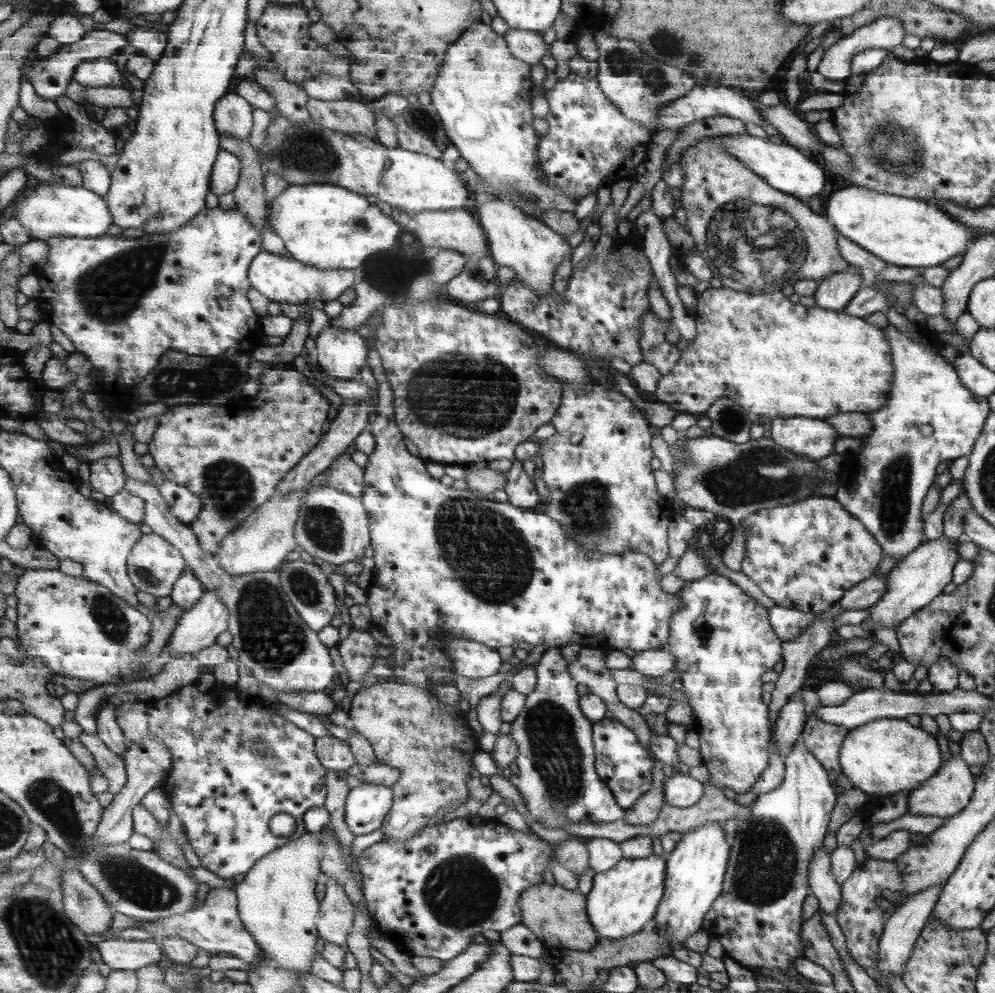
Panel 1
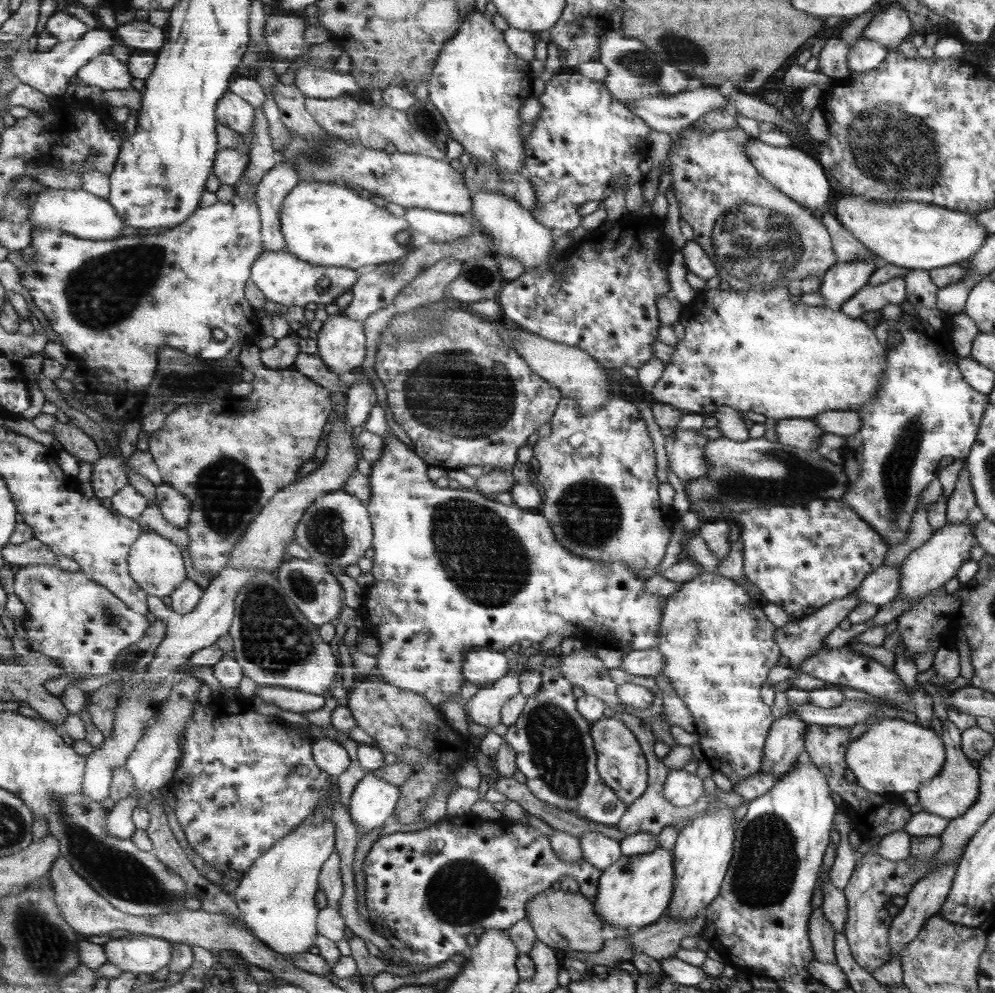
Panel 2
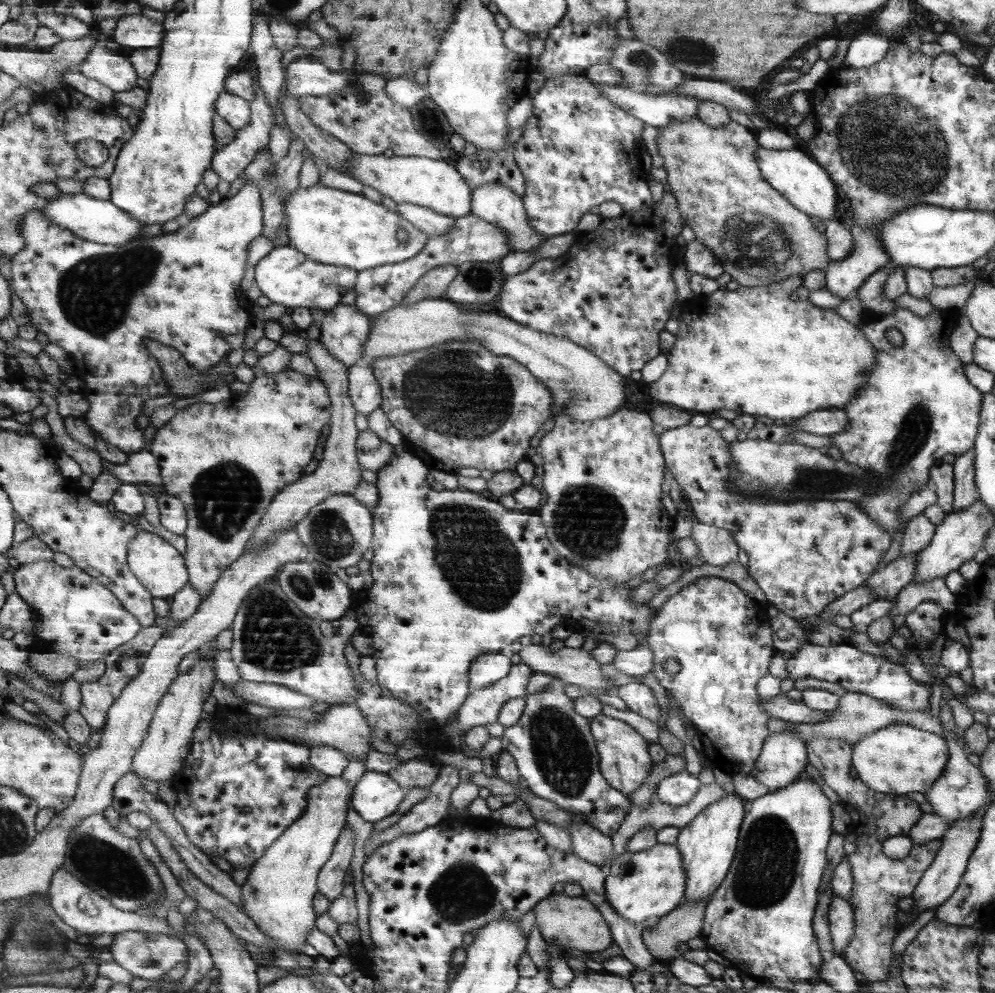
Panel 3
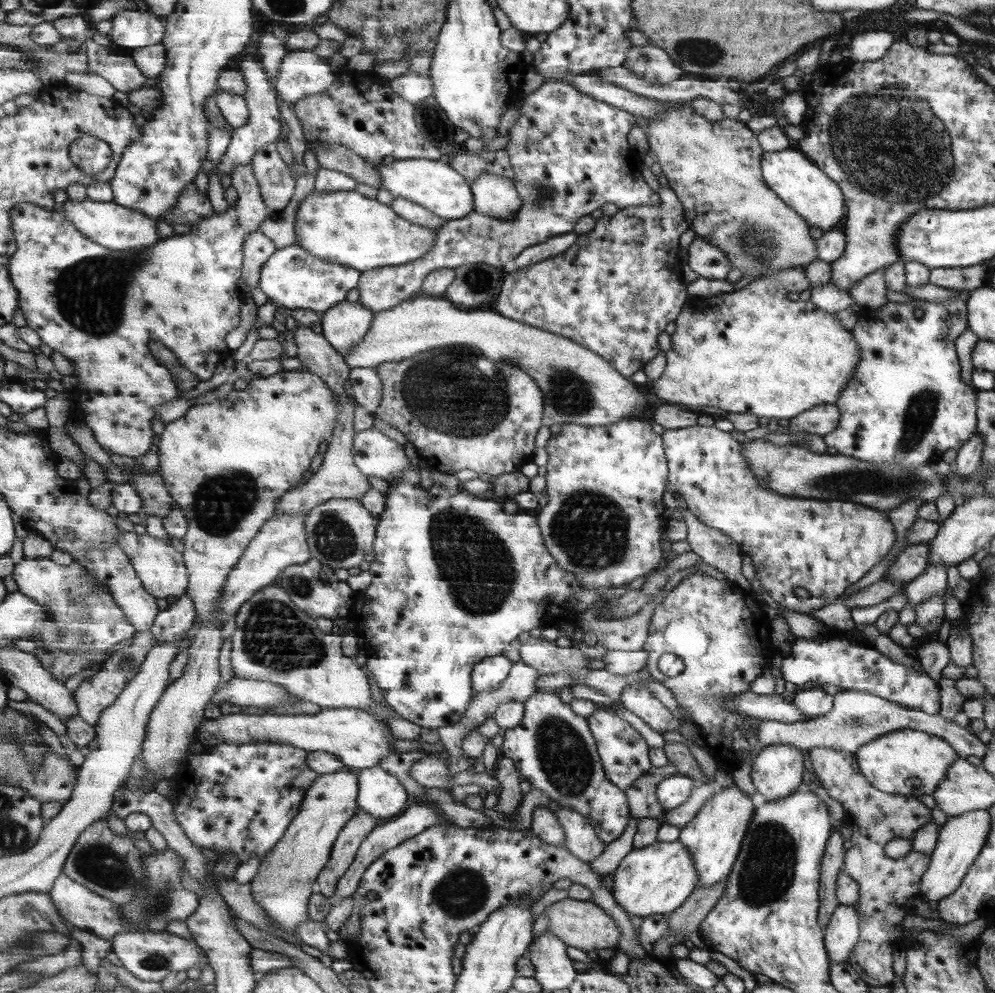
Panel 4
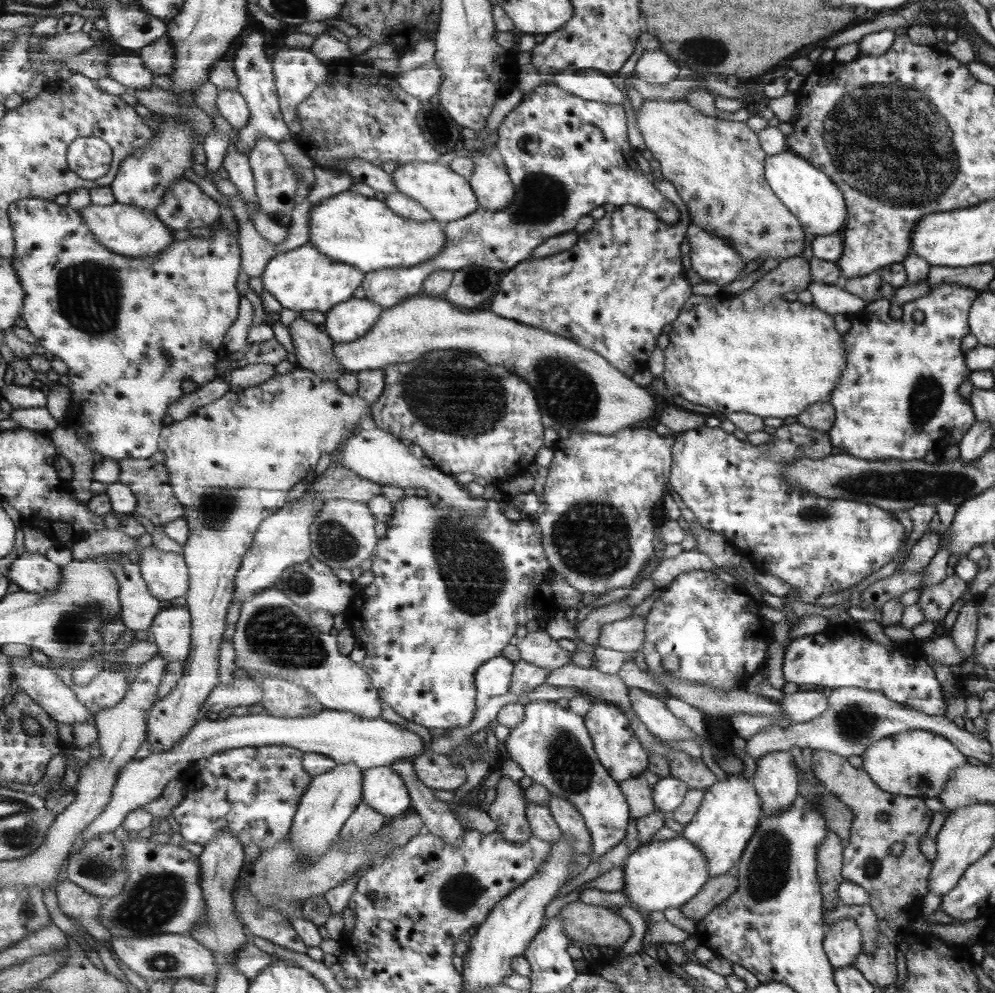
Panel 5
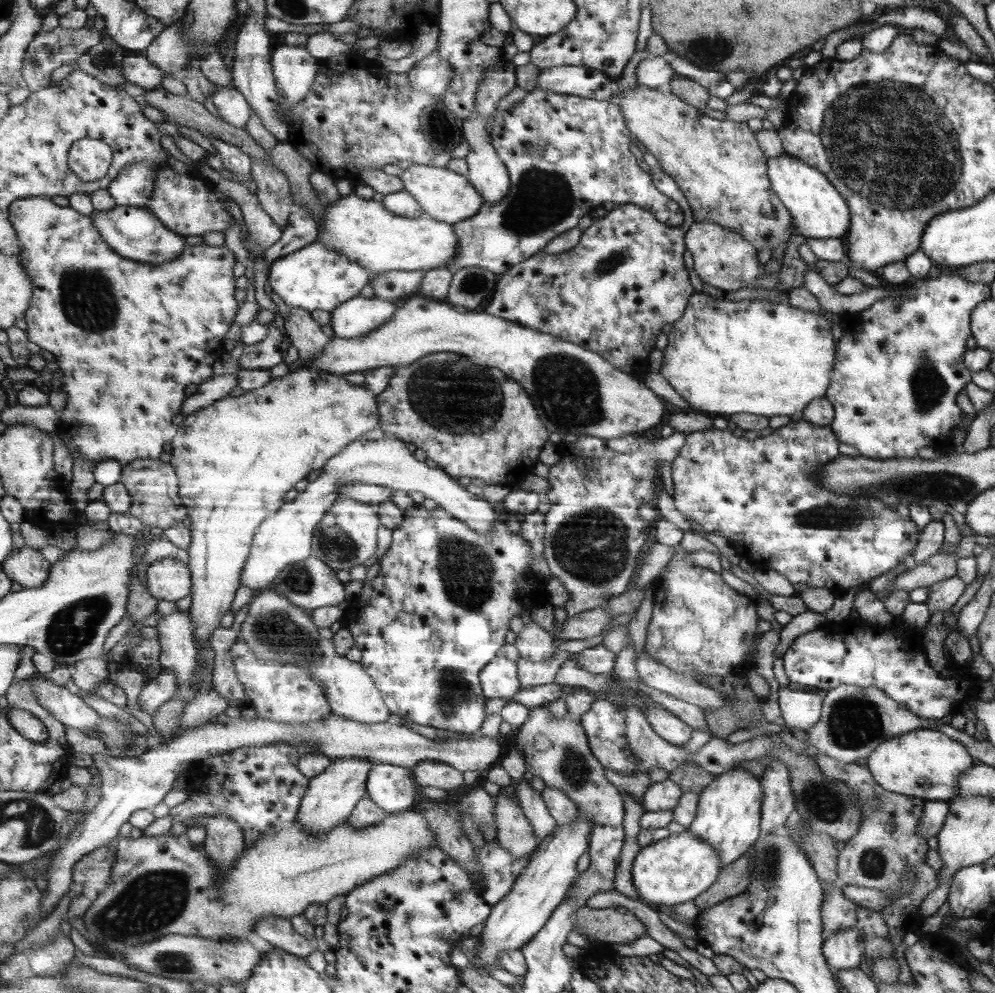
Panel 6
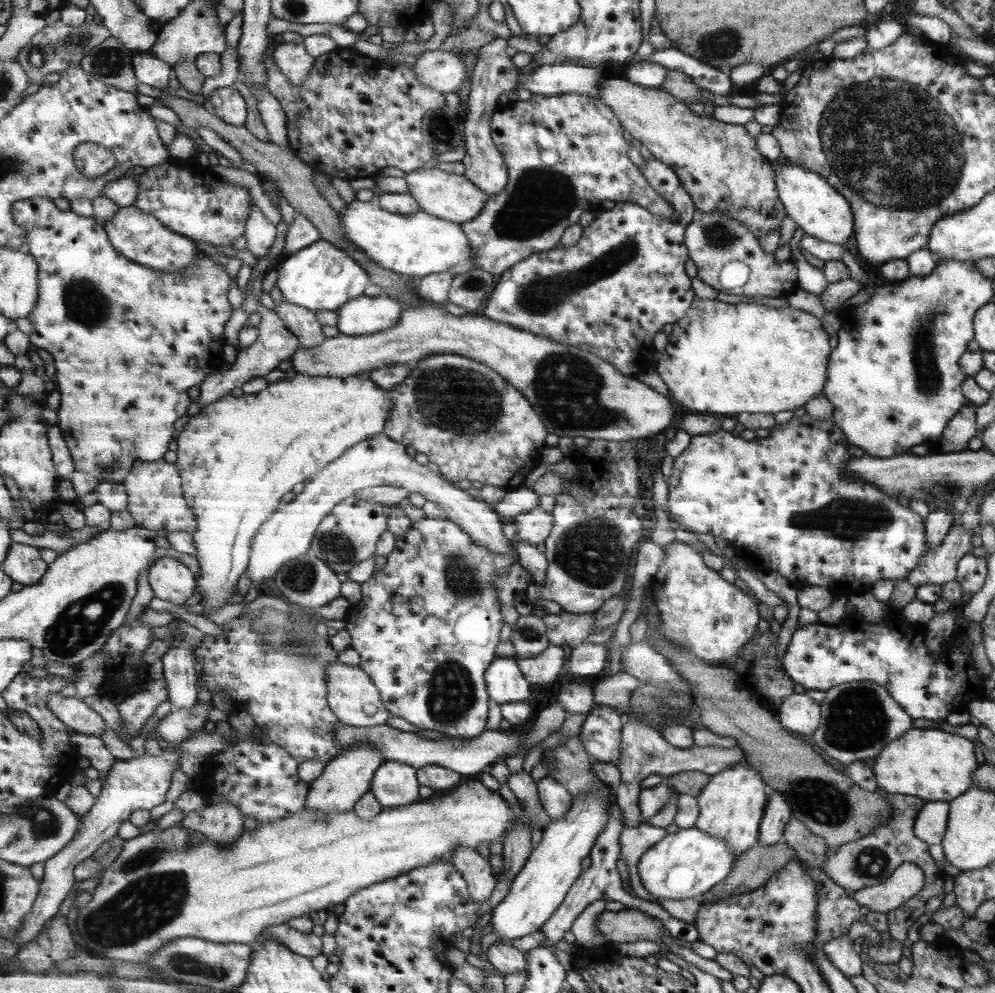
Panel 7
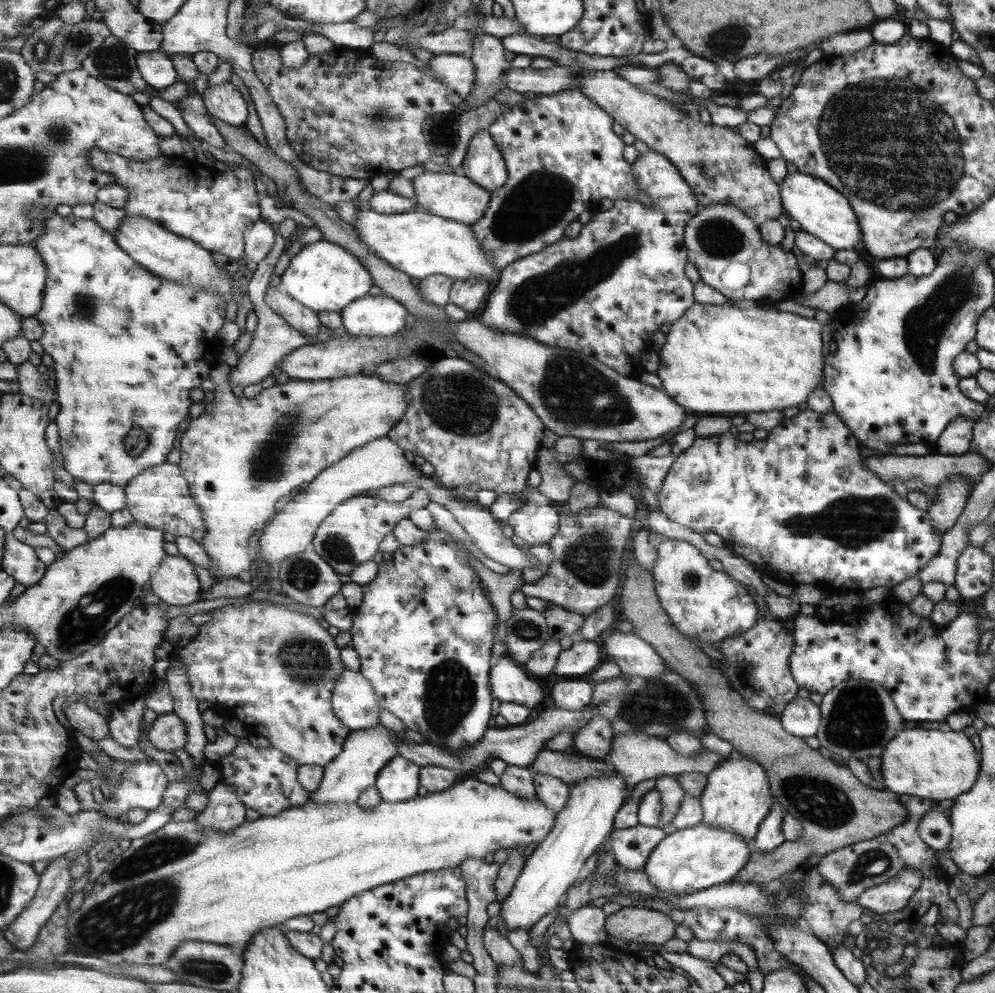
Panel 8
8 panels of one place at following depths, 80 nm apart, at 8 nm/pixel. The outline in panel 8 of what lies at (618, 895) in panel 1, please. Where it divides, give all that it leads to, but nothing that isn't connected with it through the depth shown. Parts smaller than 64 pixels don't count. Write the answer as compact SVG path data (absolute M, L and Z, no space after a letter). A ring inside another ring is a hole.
M702 822L664 835L643 863L643 872L657 890L667 894L691 894L727 883L746 863L751 849L734 832L709 828Z

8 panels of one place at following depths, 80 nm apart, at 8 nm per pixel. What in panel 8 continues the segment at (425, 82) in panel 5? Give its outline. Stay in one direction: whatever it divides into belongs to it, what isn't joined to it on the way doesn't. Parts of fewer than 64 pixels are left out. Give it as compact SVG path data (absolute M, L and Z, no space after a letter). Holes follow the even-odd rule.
M433 55L428 64L431 71L437 75L438 82L447 89L456 91L462 100L471 96L475 88L477 69L469 55Z

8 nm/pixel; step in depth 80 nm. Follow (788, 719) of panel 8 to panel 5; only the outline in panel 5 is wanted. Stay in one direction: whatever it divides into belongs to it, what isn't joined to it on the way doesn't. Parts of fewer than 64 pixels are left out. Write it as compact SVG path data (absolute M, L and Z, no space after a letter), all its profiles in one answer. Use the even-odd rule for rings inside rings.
M795 691L792 694L783 693L779 704L784 708L789 723L800 723L818 717L827 706L827 697L819 691Z

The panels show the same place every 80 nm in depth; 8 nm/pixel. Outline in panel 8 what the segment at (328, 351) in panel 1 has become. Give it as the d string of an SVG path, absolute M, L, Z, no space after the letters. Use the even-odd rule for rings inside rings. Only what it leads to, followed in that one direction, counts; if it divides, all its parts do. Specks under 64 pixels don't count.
M364 296L342 310L343 330L357 337L390 337L409 326L410 312L395 297Z

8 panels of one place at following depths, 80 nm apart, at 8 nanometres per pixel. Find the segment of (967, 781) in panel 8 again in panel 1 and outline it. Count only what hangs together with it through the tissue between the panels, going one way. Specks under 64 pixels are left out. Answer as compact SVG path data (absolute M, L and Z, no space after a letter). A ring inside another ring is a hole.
M877 719L849 730L842 742L838 763L843 776L851 782L853 788L879 800L895 792L917 789L924 780L933 776L936 773L935 768L939 766L939 748L931 735L920 727L915 728L905 719Z

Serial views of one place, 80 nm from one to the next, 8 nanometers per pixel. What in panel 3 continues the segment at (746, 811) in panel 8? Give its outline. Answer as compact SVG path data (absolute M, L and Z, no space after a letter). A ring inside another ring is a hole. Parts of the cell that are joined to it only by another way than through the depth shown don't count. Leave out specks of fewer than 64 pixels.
M728 794L707 806L693 820L679 829L675 845L679 848L686 871L685 894L681 903L709 898L726 878L737 848L738 830L745 815L742 802L743 798L736 794Z

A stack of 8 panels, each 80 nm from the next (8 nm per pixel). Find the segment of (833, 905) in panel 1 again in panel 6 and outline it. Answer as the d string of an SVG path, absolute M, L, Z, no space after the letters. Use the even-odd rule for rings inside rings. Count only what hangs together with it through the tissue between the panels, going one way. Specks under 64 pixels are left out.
M856 927L843 929L823 938L822 953L833 972L859 966L862 948L857 942Z

